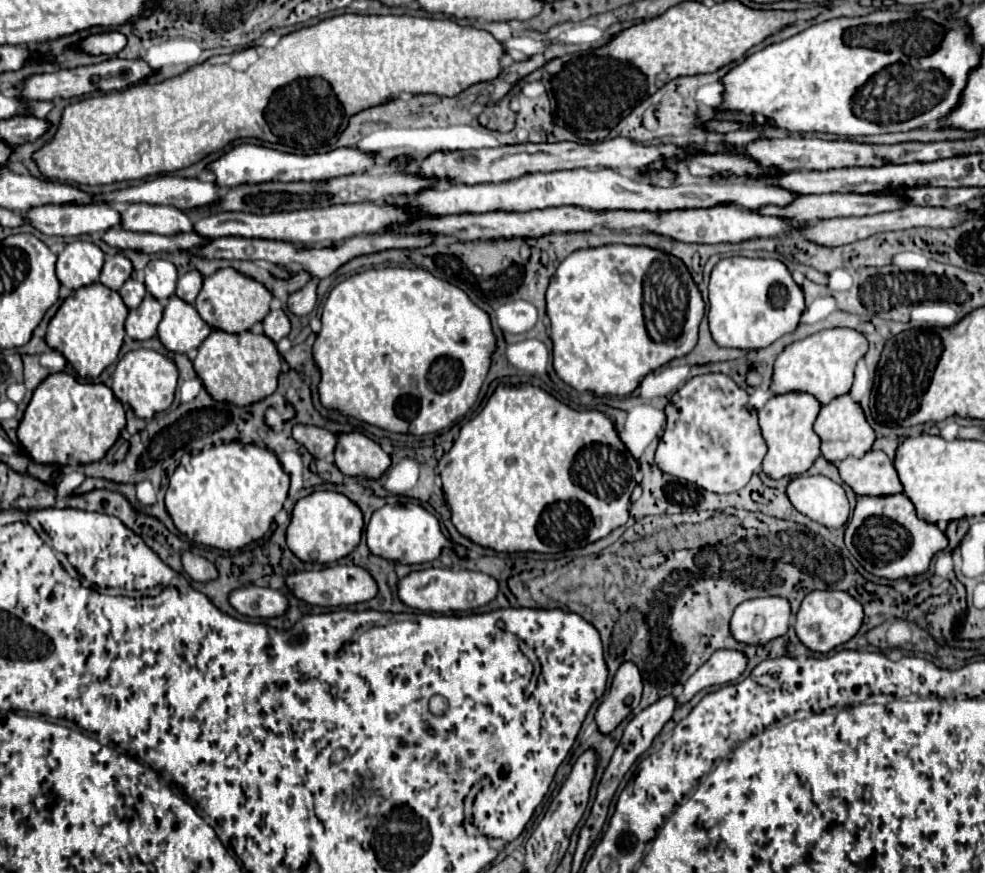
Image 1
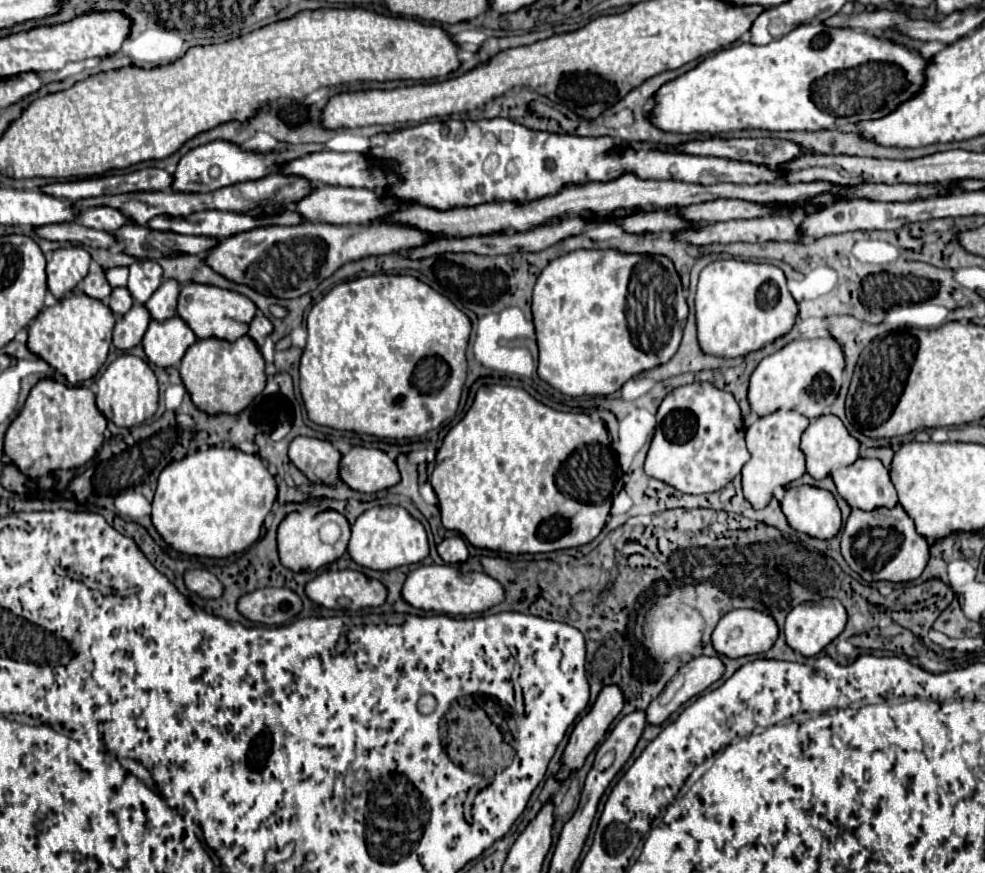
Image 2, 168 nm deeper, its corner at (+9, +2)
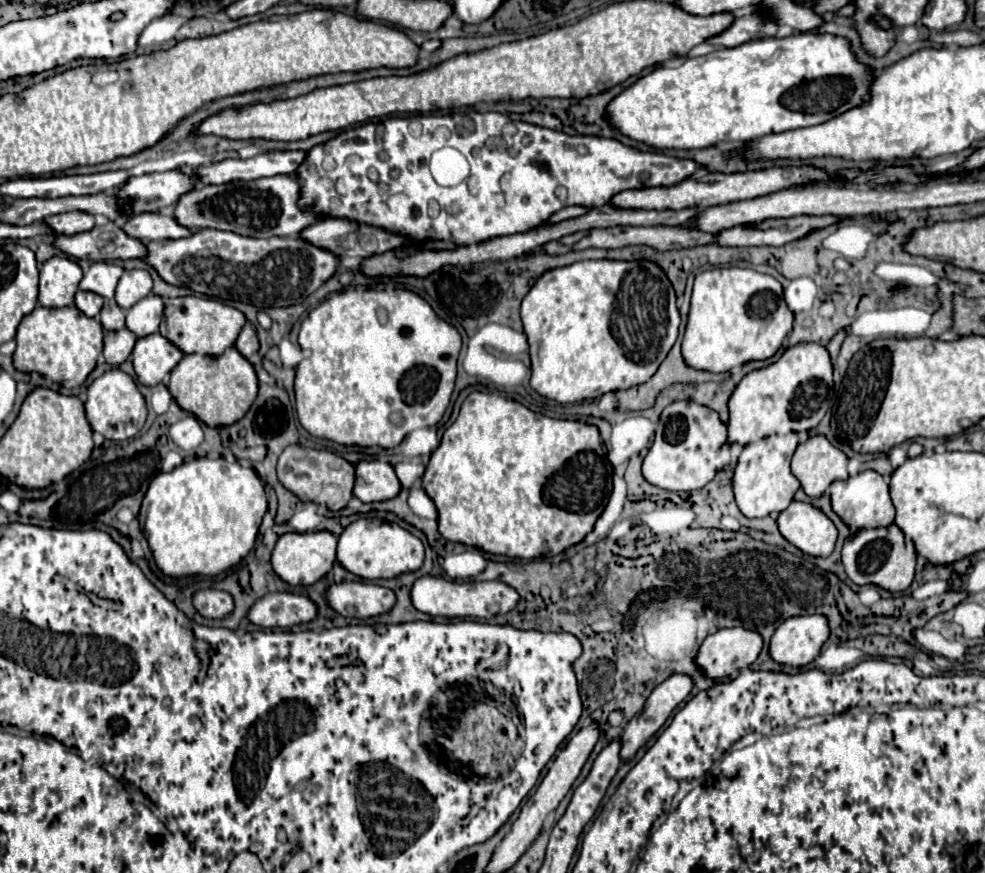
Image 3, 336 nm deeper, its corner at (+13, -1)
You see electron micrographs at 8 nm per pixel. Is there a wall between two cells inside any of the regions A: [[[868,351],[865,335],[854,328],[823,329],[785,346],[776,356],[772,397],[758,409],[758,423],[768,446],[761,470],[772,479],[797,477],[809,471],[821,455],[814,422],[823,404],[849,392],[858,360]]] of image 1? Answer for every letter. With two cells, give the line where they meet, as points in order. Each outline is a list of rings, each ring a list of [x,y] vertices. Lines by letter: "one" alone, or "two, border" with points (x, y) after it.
A: two, border (773, 394), (784, 393), (789, 390), (804, 390), (822, 404)

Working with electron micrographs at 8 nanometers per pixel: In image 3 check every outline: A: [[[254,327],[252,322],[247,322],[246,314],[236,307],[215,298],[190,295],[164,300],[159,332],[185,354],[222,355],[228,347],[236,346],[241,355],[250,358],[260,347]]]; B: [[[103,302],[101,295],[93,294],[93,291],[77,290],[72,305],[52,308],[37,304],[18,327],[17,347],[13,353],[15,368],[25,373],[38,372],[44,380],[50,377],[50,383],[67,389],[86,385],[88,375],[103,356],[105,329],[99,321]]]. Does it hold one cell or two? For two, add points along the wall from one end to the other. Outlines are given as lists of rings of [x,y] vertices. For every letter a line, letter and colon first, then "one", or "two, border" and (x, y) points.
A: two, border (247, 322), (239, 331), (234, 341), (235, 345)
B: two, border (73, 303), (88, 316), (98, 318)

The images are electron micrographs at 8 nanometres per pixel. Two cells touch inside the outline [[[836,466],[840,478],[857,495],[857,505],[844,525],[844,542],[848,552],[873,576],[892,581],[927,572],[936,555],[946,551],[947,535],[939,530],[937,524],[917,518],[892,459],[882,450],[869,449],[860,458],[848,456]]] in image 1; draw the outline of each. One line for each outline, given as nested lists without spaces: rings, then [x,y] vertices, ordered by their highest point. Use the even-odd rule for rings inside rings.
[[[869,449],[860,458],[848,456],[836,466],[840,478],[855,495],[885,496],[904,492],[892,459],[882,450]]]
[[[904,492],[885,496],[857,495],[856,501],[857,505],[844,525],[844,542],[848,552],[873,576],[895,581],[904,577],[913,578],[923,575],[936,555],[941,551],[946,551],[948,547],[946,532],[939,530],[937,524],[930,524],[917,518],[913,503]]]

